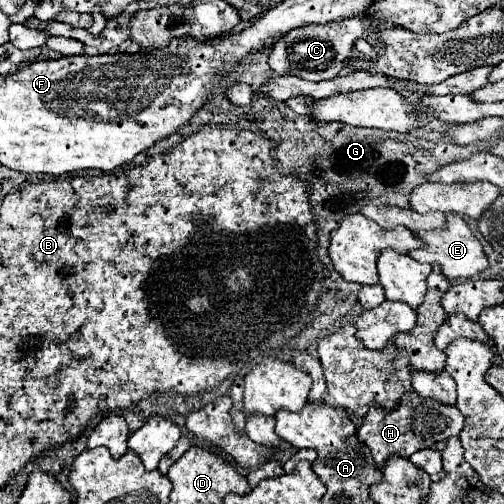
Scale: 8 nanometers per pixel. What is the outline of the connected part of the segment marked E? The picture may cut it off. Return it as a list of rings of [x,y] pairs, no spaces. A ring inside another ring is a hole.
[[[446,214],[446,230],[444,232],[424,232],[424,234],[416,234],[416,236],[426,240],[426,248],[422,248],[418,252],[410,252],[410,256],[418,262],[428,262],[430,266],[440,266],[442,274],[448,280],[470,278],[470,276],[482,274],[490,266],[482,244],[478,242],[478,238],[472,234],[470,226],[458,214]]]

